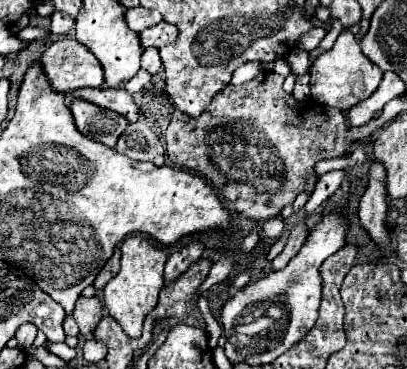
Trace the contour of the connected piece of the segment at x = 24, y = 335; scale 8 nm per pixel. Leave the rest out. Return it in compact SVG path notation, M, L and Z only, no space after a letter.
M24 323L18 331L16 331L16 339L18 339L18 347L20 349L28 349L32 343L34 343L34 337L36 337L36 325L32 323Z

